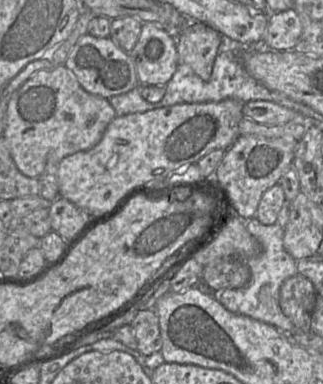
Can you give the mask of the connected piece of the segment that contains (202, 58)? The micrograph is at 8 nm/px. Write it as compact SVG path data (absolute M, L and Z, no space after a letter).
M191 21L176 37L179 64L188 65L202 80L210 79L217 54L224 38L214 28Z

